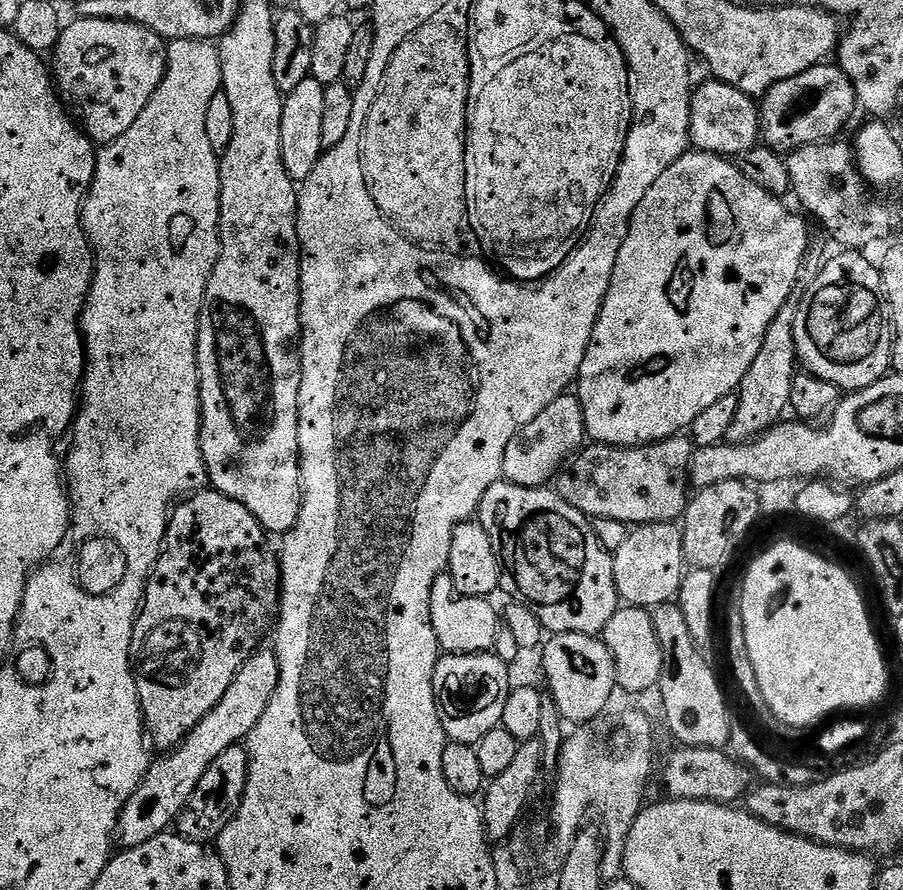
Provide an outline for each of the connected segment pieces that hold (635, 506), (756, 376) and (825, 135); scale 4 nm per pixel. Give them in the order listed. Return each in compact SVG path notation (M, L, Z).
M687 435L671 436L657 444L643 444L637 448L616 448L612 444L589 443L580 449L554 480L555 491L582 515L597 520L614 518L629 526L641 524L671 524L684 515L690 499L690 465L694 445Z
M799 291L792 292L786 306L782 306L782 310L778 310L778 318L774 318L774 322L770 322L770 326L766 330L766 338L762 338L762 347L758 349L758 355L754 357L754 363L750 366L750 370L746 370L746 378L742 378L738 389L738 414L734 416L734 426L730 426L728 435L731 443L744 444L748 440L756 440L762 433L769 432L771 428L775 428L777 424L781 423L785 419L784 411L786 413L789 411L794 378L798 374L798 361L794 346L794 318L798 318L800 298Z
M832 62L816 64L810 70L786 82L778 82L759 101L760 134L763 143L776 152L787 154L796 152L811 144L827 144L836 136L858 112L856 91L839 66Z

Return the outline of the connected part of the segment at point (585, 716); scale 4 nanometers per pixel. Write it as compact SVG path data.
M562 632L543 645L544 676L548 679L550 699L558 702L558 710L572 726L584 726L612 700L617 691L616 663L603 639L586 634Z

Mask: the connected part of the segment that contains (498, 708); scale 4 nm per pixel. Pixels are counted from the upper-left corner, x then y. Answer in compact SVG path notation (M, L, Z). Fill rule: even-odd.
M475 652L474 654L441 655L438 666L434 670L434 694L442 713L440 721L444 727L445 737L451 742L462 742L475 746L490 730L501 727L502 710L506 710L506 698L514 681L508 677L509 665L504 664L492 652Z

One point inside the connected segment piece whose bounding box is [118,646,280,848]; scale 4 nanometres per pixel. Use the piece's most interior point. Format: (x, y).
(156, 806)

